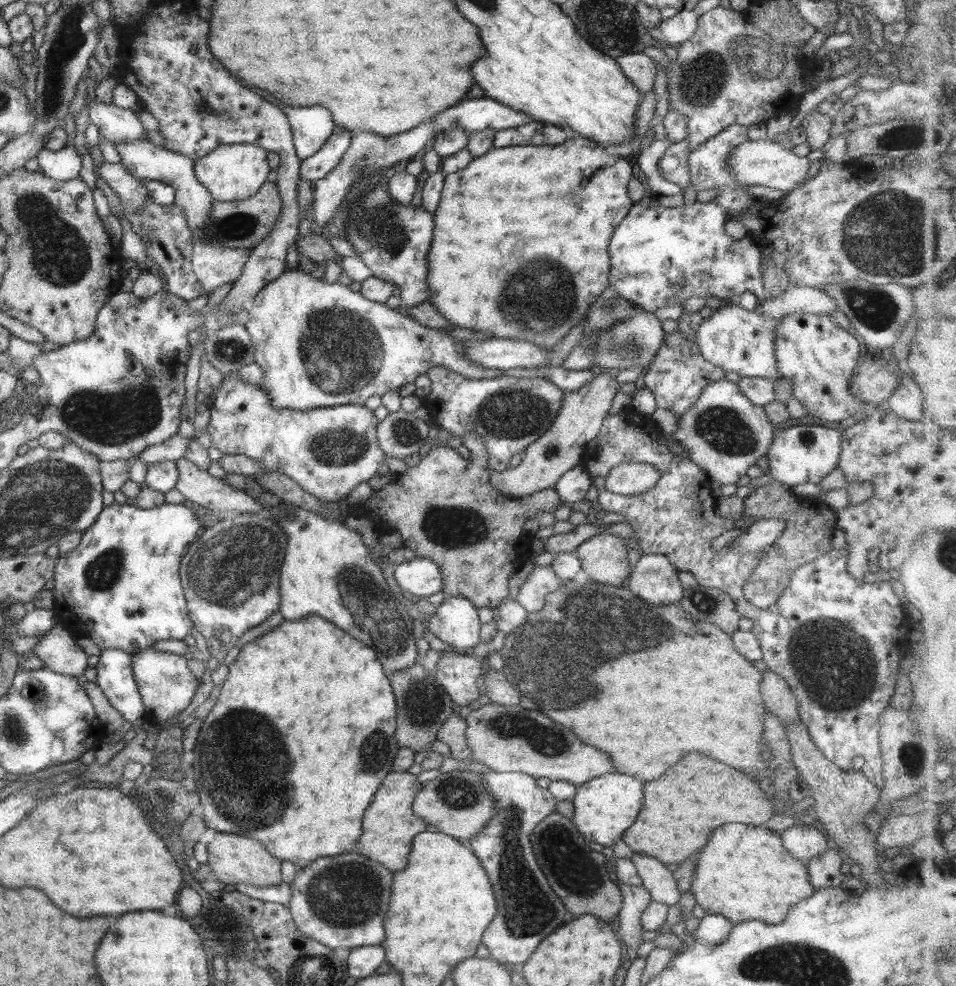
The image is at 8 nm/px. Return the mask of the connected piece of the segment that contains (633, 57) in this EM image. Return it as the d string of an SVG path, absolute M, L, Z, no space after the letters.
M642 52L618 56L615 59L625 78L641 93L652 89L655 72L659 66Z

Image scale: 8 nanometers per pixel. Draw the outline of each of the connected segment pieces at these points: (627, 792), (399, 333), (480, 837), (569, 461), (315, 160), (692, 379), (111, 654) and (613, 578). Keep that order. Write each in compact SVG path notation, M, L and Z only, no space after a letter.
M606 773L579 785L573 795L573 816L570 819L583 839L603 847L622 839L641 809L641 782L622 773Z
M299 268L289 271L286 269L281 276L276 277L275 280L266 284L260 292L257 292L257 295L247 308L247 315L248 318L244 328L250 337L253 350L255 350L253 363L259 366L259 371L262 375L259 384L261 388L267 392L269 404L271 404L273 408L293 409L303 412L305 410L311 410L311 408L325 408L344 404L363 405L369 396L381 396L387 391L397 391L403 384L413 383L417 376L426 374L435 366L448 368L448 370L468 380L480 380L497 376L497 370L495 369L488 370L487 368L480 368L472 364L472 362L466 358L464 344L448 336L445 331L426 328L403 314L402 311L394 312L391 308L387 308L385 304L370 302L366 300L366 298L363 298L363 296L360 296L359 292L352 292L349 287L338 284L337 281L329 284L329 282L325 281L319 275L301 271Z
M489 772L480 776L494 800L496 813L466 845L487 872L497 902L497 914L483 932L481 944L489 950L489 956L506 967L522 966L535 946L563 924L565 916L562 900L547 884L529 841L535 824L556 811L556 801L547 788L538 787L536 779L519 772Z
M595 370L595 374L587 385L562 395L561 406L552 426L524 449L520 463L513 468L489 473L488 480L495 491L511 501L524 500L538 490L553 489L564 472L581 463L583 449L601 433L603 419L607 416L611 400L618 390L614 373Z
M336 126L327 140L310 157L299 160L298 179L314 182L323 178L347 150L351 131Z
M679 330L673 334L664 334L664 341L653 361L645 369L643 376L645 388L653 393L657 408L664 408L677 416L683 414L697 398L707 384L724 379L724 371L706 362L699 354L698 346L693 338L689 338Z
M105 650L95 668L95 684L109 704L117 710L123 720L131 726L141 728L146 722L147 714L137 692L137 684L133 680L131 655L125 651Z
M606 532L597 533L587 540L581 542L577 548L574 549L577 559L579 559L580 568L591 577L595 583L620 587L623 580L630 575L632 564L626 558L624 539L611 535Z

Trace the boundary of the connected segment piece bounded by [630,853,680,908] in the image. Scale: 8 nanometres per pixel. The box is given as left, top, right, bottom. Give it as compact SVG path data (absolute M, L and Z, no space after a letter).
M633 853L630 861L634 864L642 886L650 894L651 901L665 904L668 908L677 904L679 891L672 872L665 869L655 858L649 858L645 854Z

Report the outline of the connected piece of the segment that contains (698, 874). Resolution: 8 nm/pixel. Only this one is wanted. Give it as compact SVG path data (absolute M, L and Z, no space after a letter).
M723 824L713 830L709 842L697 858L691 876L690 893L705 915L721 914L733 926L743 920L779 924L787 910L813 894L806 865L795 860L783 846L780 836L765 828L747 824Z

